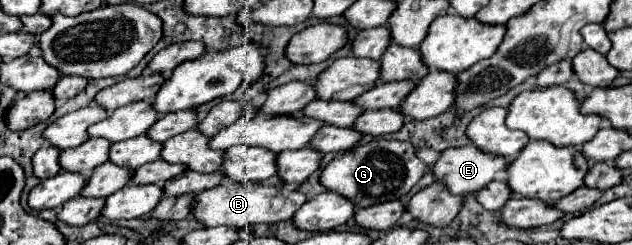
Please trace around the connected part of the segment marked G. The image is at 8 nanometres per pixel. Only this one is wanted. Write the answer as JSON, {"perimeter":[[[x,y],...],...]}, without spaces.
{"perimeter":[[[371,140],[369,144],[359,144],[353,150],[345,152],[341,158],[331,160],[321,172],[321,184],[327,190],[339,192],[349,198],[355,208],[365,208],[407,196],[411,188],[425,174],[427,164],[419,160],[411,142],[401,140]]]}

